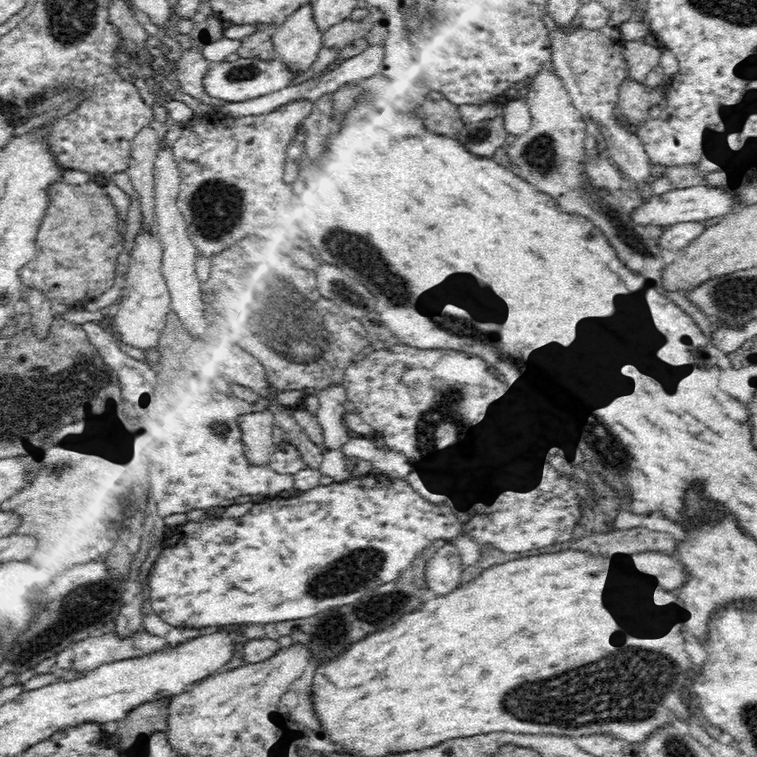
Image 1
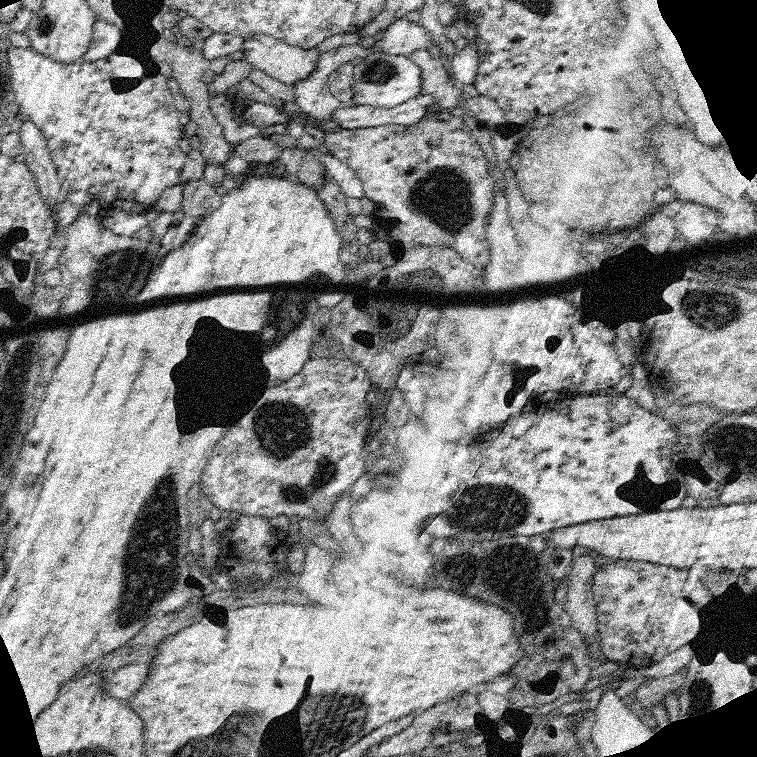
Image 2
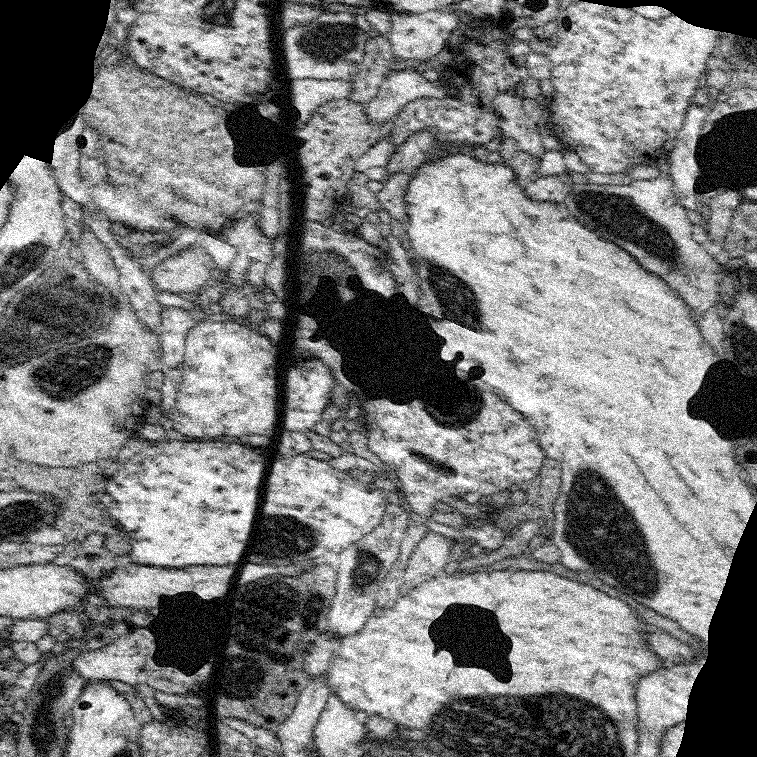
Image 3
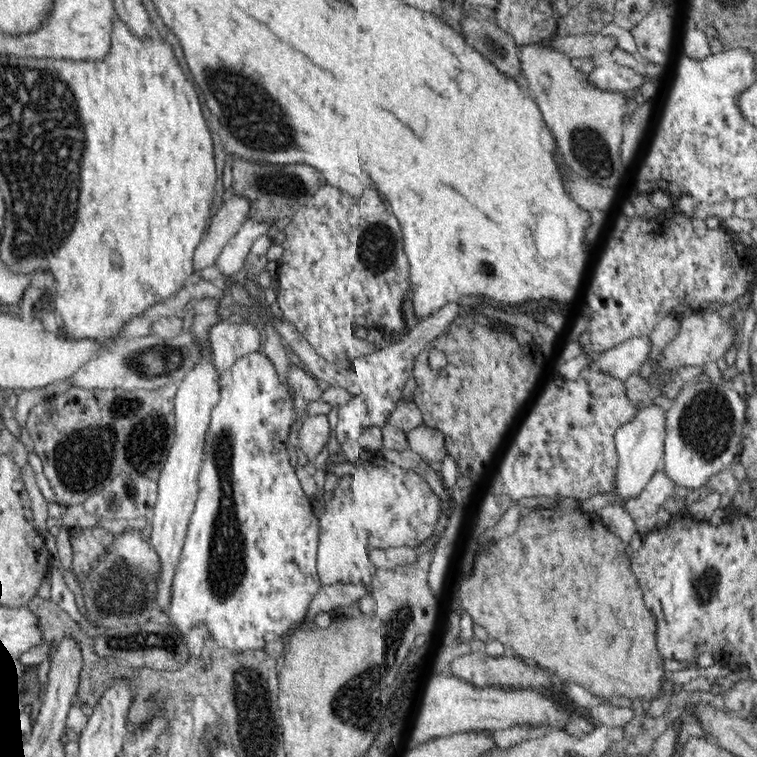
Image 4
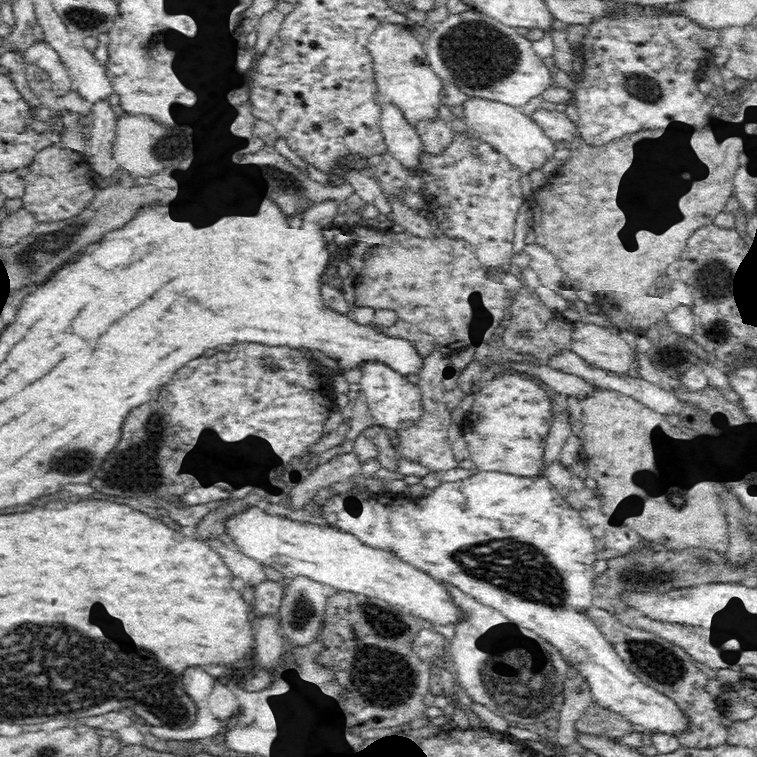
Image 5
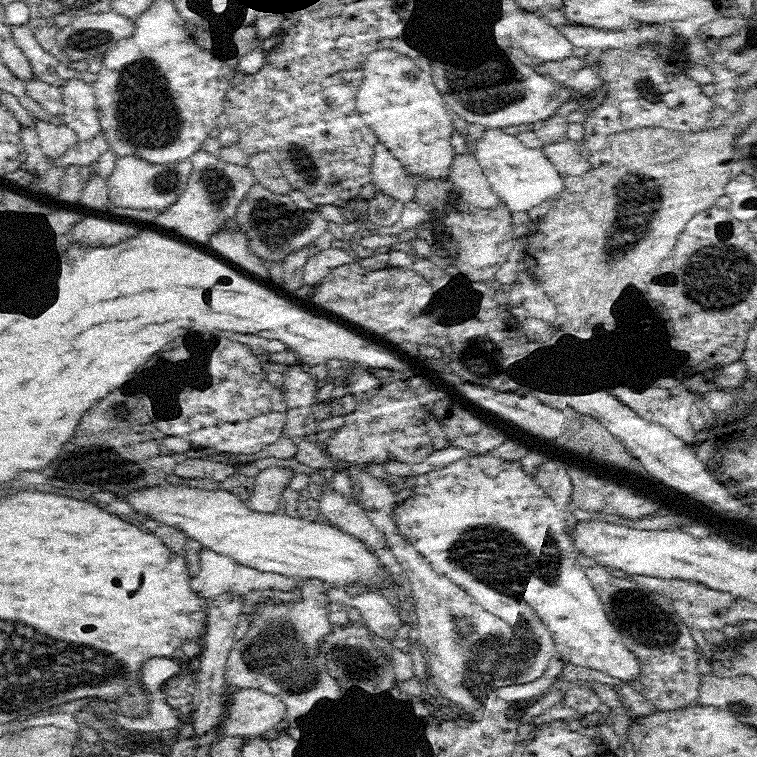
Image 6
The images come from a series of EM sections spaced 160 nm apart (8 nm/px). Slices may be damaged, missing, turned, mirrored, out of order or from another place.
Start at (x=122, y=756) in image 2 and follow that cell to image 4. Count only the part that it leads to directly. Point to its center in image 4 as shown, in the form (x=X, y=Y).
(x=78, y=22)

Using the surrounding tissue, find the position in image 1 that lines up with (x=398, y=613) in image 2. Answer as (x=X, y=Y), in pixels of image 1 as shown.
(x=463, y=627)

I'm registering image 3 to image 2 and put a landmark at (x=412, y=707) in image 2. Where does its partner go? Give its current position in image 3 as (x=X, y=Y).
(x=363, y=721)

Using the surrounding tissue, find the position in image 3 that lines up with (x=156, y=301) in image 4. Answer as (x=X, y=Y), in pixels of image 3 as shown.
(x=422, y=611)

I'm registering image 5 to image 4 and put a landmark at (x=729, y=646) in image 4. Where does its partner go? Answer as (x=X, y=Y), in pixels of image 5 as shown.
(x=712, y=68)

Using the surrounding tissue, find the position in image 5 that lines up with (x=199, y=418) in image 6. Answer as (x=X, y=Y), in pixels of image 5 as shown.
(x=214, y=420)

